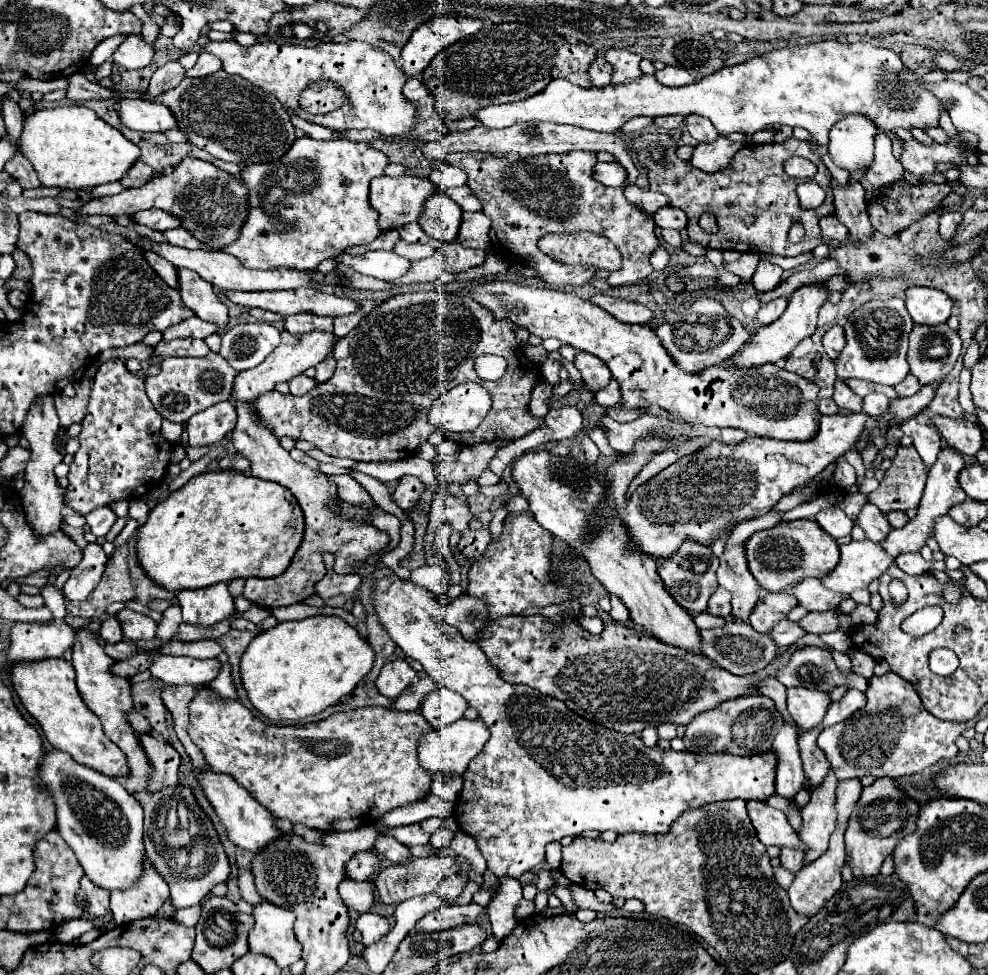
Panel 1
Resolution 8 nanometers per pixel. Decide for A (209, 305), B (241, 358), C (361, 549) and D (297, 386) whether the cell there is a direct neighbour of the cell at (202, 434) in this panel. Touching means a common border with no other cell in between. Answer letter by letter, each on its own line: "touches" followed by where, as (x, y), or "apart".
A: apart
B: apart
C: touches (236, 418)
D: apart

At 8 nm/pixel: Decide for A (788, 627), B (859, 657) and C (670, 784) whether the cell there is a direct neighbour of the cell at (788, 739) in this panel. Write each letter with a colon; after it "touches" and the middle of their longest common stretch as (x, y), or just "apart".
A: apart
B: apart
C: touches (775, 769)

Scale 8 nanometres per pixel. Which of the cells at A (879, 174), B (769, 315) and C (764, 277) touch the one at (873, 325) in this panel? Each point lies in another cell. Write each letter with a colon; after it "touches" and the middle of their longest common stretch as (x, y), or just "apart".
A: apart
B: apart
C: apart

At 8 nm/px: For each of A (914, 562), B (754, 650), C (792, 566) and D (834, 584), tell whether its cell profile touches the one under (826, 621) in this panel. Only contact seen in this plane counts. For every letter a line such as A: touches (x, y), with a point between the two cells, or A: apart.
A: apart
B: apart
C: apart
D: apart

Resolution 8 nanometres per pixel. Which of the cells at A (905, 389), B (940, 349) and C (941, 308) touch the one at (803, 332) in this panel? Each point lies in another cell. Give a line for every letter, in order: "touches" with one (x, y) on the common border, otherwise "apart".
A: apart
B: apart
C: apart

